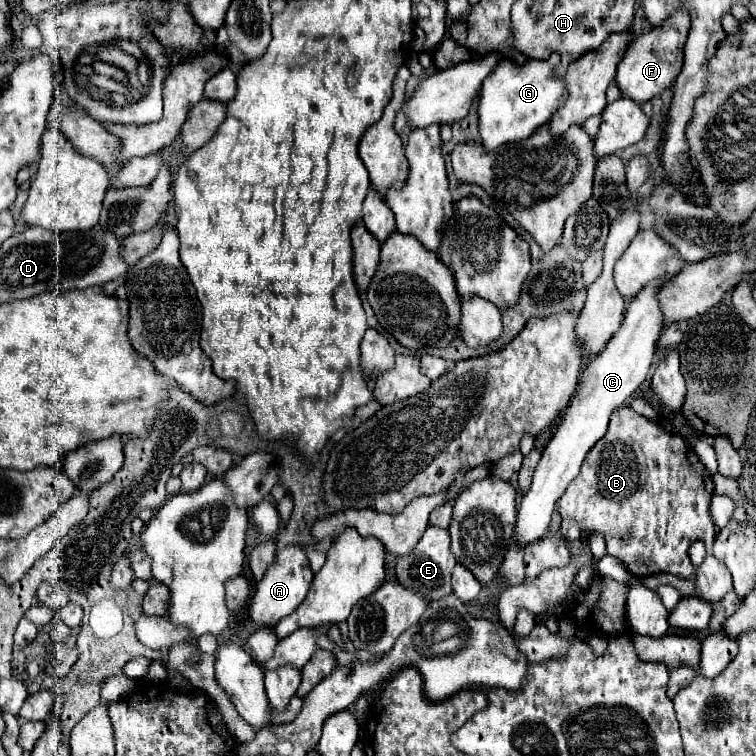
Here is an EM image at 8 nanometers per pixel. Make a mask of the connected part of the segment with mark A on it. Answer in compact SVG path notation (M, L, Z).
M297 544L285 546L283 550L277 552L273 564L265 570L265 576L257 582L257 592L249 606L251 620L259 626L273 628L281 618L293 614L301 606L301 602L305 600L305 596L309 592L311 580L313 580L313 572L311 572L311 566L309 566L309 560L307 560L303 548Z

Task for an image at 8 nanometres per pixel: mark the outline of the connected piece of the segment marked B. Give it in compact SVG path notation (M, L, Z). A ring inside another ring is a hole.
M623 406L613 412L605 440L593 446L593 452L589 452L589 456L585 458L577 480L573 480L573 484L569 484L569 488L561 496L559 510L561 516L573 518L583 530L601 532L607 542L607 554L619 558L623 566L637 578L667 572L683 580L695 580L695 596L709 604L717 604L727 592L731 592L731 574L711 554L715 540L715 524L709 512L711 498L713 480L707 474L705 466L697 460L691 444L675 432L665 432L657 422L651 422L645 416L637 414L631 406ZM627 532L631 532L631 540L623 542L621 536ZM697 540L701 540L707 548L705 560L699 566L699 576L689 560L689 546Z

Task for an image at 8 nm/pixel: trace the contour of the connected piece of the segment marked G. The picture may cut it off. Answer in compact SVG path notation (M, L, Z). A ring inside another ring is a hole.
M557 56L549 60L529 60L525 66L517 66L511 60L499 60L497 68L483 80L479 92L479 134L483 148L495 150L505 142L519 142L529 138L539 126L547 124L551 116L567 100L567 90L561 80L551 80Z

